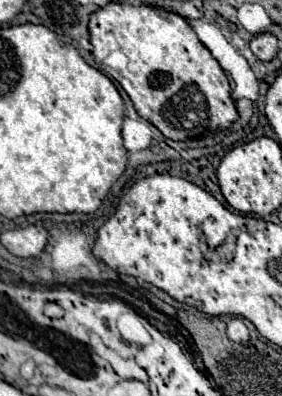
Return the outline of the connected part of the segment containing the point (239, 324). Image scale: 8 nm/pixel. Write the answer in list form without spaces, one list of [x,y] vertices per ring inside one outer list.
[[[230,318],[226,332],[228,332],[228,338],[234,342],[248,342],[248,328],[240,318]]]

